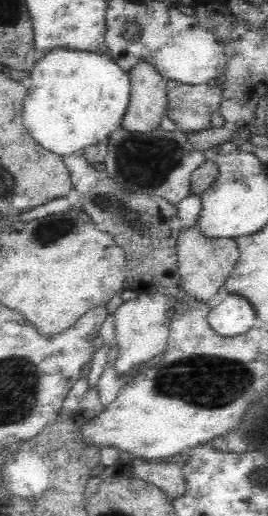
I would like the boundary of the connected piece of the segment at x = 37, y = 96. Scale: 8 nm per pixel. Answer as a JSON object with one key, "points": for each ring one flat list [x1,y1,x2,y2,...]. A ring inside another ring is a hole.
{"points":[[52,47,37,61,30,72,28,93,23,103,22,121,27,131,45,149,63,155,97,143,105,133,115,131,122,121,130,100,130,75,115,63,110,53,83,51,79,48]]}

